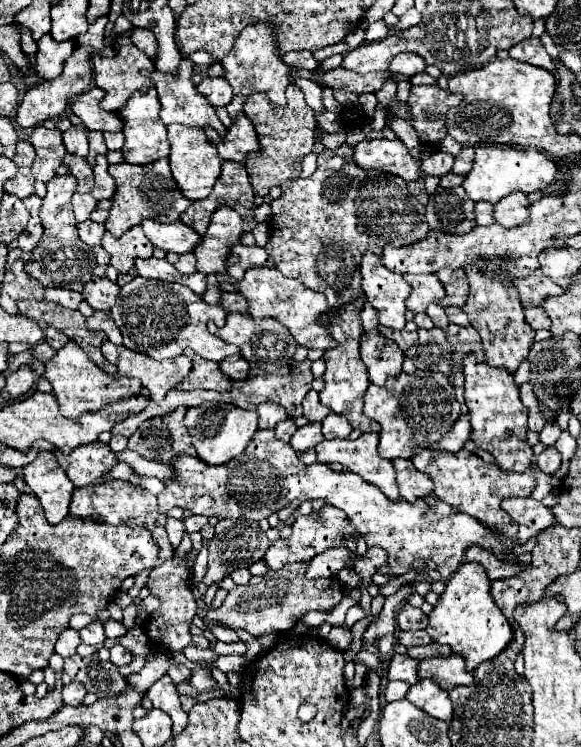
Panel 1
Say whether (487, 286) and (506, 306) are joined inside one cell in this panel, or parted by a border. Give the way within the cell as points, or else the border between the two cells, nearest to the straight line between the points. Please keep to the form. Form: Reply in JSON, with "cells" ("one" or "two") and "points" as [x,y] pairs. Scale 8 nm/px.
{"cells":"one","points":[[499,294]]}

